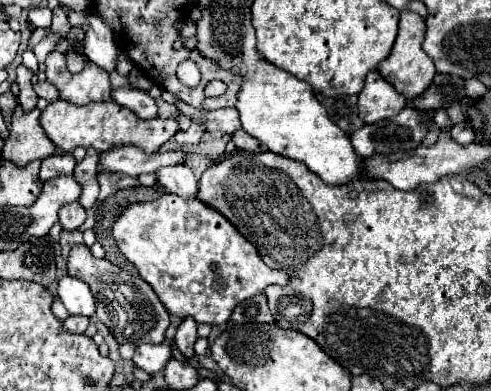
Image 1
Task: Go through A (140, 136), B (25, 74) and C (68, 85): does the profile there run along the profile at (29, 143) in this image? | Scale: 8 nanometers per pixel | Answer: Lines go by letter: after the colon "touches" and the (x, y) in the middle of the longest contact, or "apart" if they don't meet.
A: touches (45, 131)
B: touches (24, 110)
C: apart

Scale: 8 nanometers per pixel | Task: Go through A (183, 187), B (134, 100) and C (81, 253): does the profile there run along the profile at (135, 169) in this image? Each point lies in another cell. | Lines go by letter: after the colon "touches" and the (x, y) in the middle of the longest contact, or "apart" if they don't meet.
A: touches (169, 165)
B: apart
C: apart

